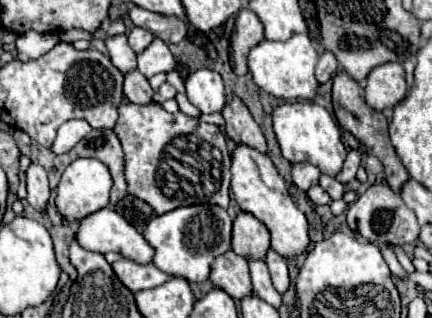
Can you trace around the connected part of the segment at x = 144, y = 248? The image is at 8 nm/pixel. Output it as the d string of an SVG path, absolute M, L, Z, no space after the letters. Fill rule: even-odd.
M103 208L97 210L93 214L89 214L87 218L83 218L79 222L79 232L77 232L77 242L85 248L85 250L93 250L93 252L119 252L123 258L133 260L137 264L151 264L153 262L153 246L143 238L141 232L137 232L121 214L117 214L111 208Z

